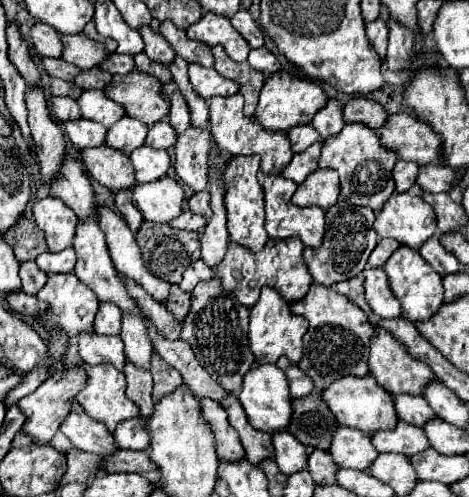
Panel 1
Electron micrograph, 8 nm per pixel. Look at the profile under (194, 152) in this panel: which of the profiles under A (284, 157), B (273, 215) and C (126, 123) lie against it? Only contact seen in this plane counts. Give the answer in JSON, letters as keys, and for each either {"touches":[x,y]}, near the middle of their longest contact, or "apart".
{"A":{"touches":[210,135]},"B":"apart","C":"apart"}

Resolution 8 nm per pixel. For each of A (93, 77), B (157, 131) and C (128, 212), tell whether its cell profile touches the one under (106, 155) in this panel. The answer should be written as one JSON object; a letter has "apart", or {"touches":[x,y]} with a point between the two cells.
{"A":"apart","B":"apart","C":{"touches":[121,188]}}

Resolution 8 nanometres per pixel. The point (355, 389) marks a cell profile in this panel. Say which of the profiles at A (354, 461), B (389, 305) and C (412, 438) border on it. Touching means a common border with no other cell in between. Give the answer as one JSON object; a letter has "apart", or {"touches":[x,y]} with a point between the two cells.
{"A":{"touches":[355,428]},"B":"apart","C":{"touches":[385,428]}}

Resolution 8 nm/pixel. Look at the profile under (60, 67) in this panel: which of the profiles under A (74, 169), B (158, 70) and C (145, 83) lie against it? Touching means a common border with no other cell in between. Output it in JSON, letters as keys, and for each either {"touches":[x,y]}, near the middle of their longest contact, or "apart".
{"A":"apart","B":"apart","C":"apart"}

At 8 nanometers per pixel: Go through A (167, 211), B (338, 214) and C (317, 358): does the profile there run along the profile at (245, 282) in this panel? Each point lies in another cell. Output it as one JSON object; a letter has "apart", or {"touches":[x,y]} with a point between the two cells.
{"A":"apart","B":{"touches":[307,266]},"C":{"touches":[303,295]}}

